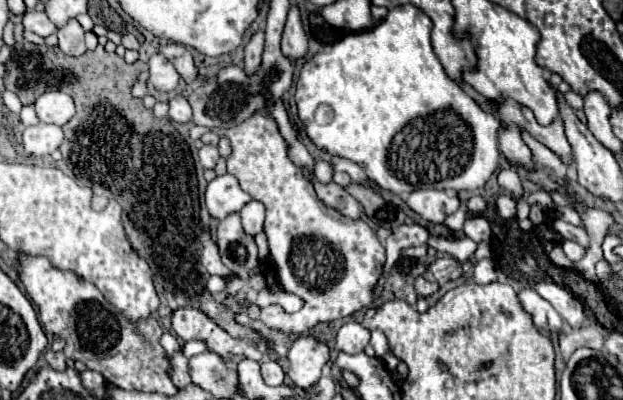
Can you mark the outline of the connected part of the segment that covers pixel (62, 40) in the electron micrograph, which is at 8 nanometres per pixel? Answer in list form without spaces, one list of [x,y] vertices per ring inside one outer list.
[[[76,18],[68,20],[68,24],[58,30],[58,48],[66,56],[82,56],[86,52],[84,28],[78,24]]]

